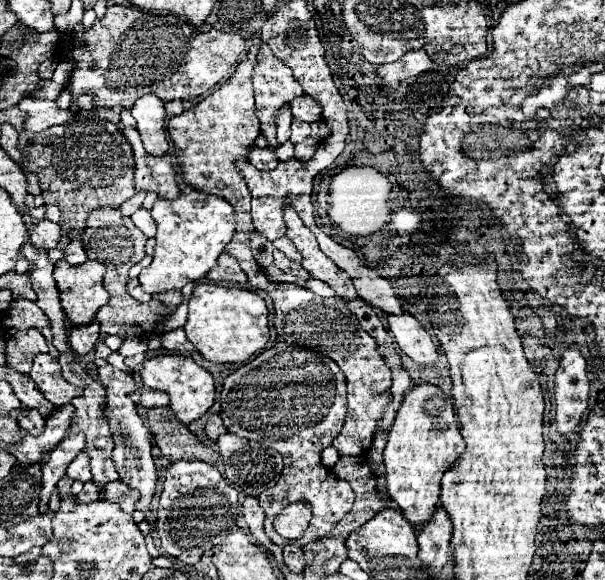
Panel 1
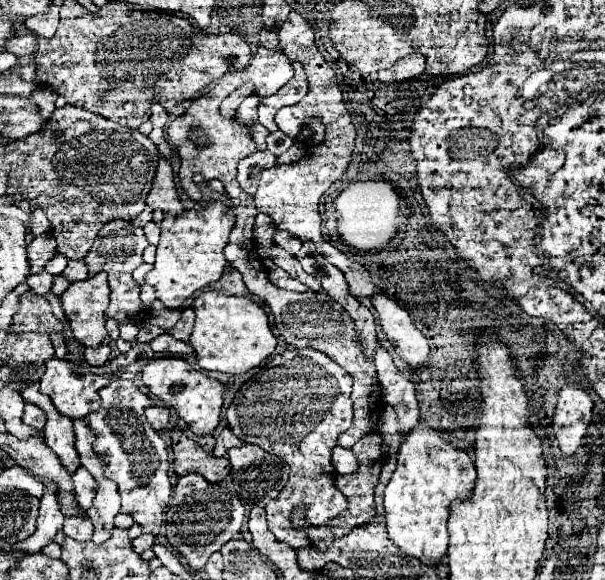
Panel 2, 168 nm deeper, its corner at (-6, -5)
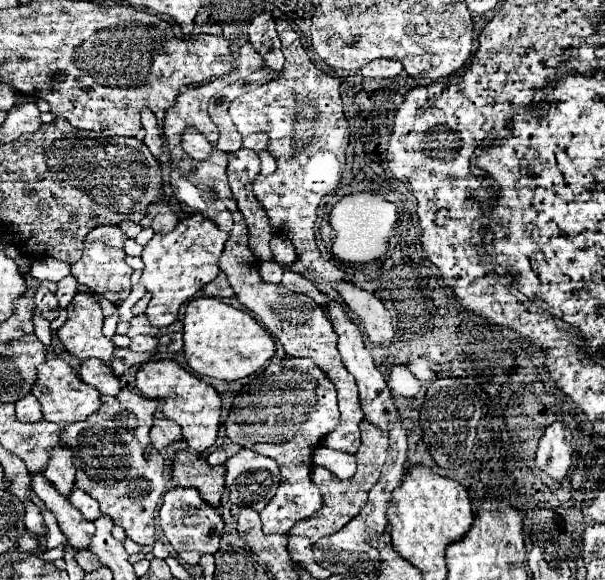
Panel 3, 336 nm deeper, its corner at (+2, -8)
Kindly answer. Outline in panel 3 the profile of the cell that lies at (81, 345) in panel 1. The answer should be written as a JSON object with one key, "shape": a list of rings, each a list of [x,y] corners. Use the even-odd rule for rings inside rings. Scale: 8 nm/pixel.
{"shape":[[[89,358],[81,364],[81,370],[79,370],[79,376],[85,384],[91,384],[95,386],[101,394],[109,394],[109,396],[117,396],[117,392],[121,390],[119,386],[119,380],[115,378],[113,370],[103,364],[101,360],[97,358]]]}

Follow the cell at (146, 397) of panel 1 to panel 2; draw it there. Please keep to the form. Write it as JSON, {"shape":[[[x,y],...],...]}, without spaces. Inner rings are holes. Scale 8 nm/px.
{"shape":[[[153,405],[153,407],[145,409],[145,417],[147,417],[147,421],[153,425],[155,431],[161,431],[161,429],[167,427],[169,415],[171,415],[171,413],[169,413],[169,407],[157,407],[157,405]]]}

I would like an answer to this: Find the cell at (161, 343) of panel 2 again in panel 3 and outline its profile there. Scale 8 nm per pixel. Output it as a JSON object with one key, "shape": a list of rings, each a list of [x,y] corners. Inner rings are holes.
{"shape":[[[137,336],[137,338],[131,338],[129,348],[135,350],[135,352],[153,352],[157,348],[157,338],[153,338],[153,336]]]}

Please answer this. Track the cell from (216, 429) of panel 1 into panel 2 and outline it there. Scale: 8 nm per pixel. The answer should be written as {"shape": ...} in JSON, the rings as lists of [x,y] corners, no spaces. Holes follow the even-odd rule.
{"shape":[[[223,431],[223,433],[217,437],[215,453],[217,453],[217,455],[225,455],[227,449],[231,449],[231,447],[239,447],[239,445],[243,445],[239,437],[235,437],[235,435],[229,433],[229,431]]]}

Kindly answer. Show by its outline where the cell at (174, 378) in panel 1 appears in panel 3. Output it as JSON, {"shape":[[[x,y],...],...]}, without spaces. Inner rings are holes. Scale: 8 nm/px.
{"shape":[[[149,360],[137,372],[137,388],[147,398],[161,400],[161,410],[163,410],[165,418],[169,418],[181,426],[187,444],[195,452],[203,454],[207,448],[211,448],[215,444],[219,424],[221,424],[221,420],[219,420],[221,418],[221,398],[213,386],[205,384],[201,378],[197,378],[191,372],[187,372],[185,368],[181,368],[175,360],[157,360],[157,362]]]}

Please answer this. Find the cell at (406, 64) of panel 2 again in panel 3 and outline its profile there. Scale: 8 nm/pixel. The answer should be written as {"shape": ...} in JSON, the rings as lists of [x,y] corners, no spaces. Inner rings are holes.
{"shape":[[[389,58],[375,59],[360,69],[363,77],[373,79],[393,78],[403,72],[403,66]]]}

